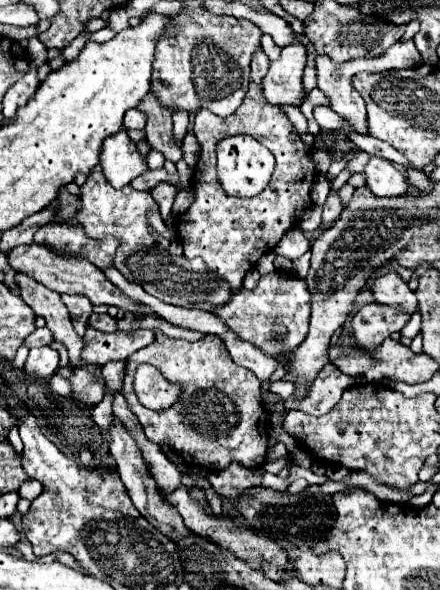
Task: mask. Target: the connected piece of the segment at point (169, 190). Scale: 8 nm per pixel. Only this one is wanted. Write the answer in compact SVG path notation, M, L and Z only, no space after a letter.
M158 183L150 193L152 193L154 201L159 205L162 219L166 221L171 216L172 203L174 203L174 197L176 197L178 189L174 185L170 185L170 183Z

